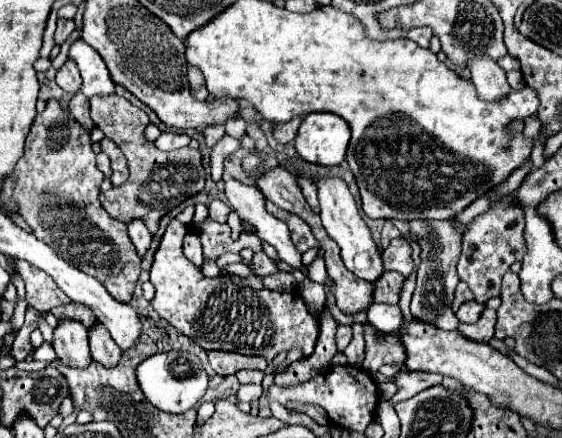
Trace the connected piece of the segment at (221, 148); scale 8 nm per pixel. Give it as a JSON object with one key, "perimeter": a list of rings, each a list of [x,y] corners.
{"perimeter":[[[229,135],[224,136],[211,151],[211,178],[218,182],[222,178],[224,159],[229,153],[240,148],[240,141]]]}

